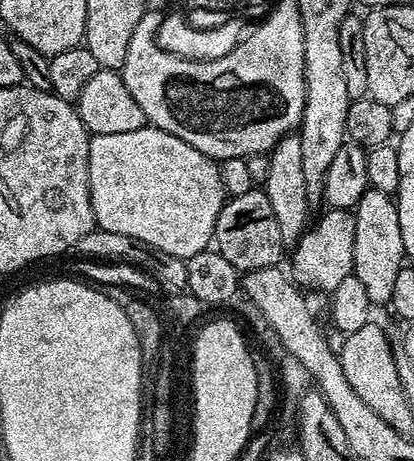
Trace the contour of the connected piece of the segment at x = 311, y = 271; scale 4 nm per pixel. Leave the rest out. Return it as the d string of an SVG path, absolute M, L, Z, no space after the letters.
M325 209L320 219L313 221L296 242L292 254L290 277L305 291L324 290L330 292L338 288L341 280L350 276L354 264L354 224L356 215L352 210Z

